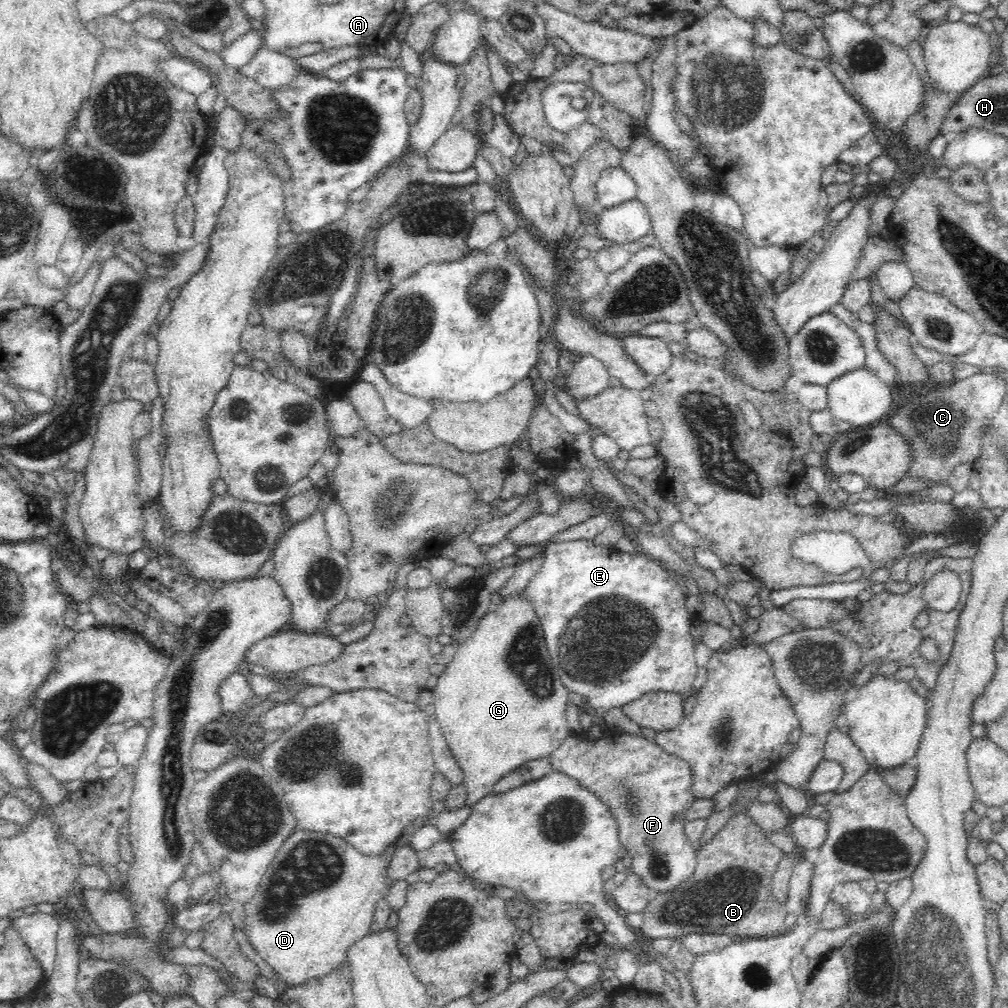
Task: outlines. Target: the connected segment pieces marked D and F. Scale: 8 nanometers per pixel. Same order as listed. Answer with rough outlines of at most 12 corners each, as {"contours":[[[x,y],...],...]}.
{"contours":[[[294,829],[240,905],[287,985],[347,962],[394,880]],[[644,735],[567,736],[552,770],[592,790],[654,893],[694,874],[688,760]]]}

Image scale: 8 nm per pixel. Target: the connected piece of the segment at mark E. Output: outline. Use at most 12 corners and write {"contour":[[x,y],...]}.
{"contour":[[592,540],[548,544],[520,596],[563,685],[604,713],[683,698],[684,584]]}

